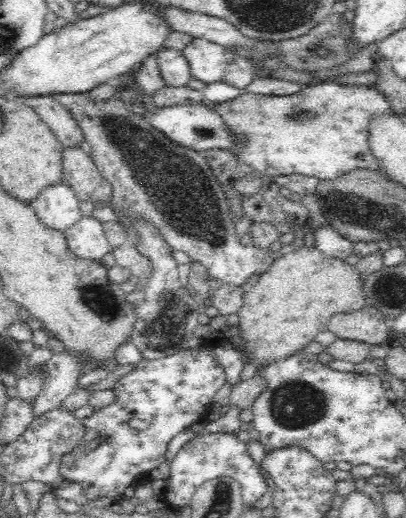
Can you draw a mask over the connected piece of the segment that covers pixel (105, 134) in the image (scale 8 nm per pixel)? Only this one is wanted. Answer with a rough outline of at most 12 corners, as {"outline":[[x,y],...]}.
{"outline":[[54,93],[111,187],[220,284],[282,254],[244,245],[202,151],[118,97]]}

